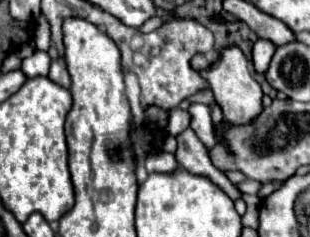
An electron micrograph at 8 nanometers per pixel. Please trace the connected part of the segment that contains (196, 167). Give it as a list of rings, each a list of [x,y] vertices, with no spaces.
[[[185,129],[179,137],[179,149],[175,153],[179,165],[193,173],[193,175],[201,175],[201,177],[207,177],[209,181],[213,181],[221,191],[225,191],[233,201],[241,197],[239,189],[211,163],[211,157],[209,157],[209,151],[205,149],[205,145],[199,141],[199,137],[193,133],[193,129]]]

